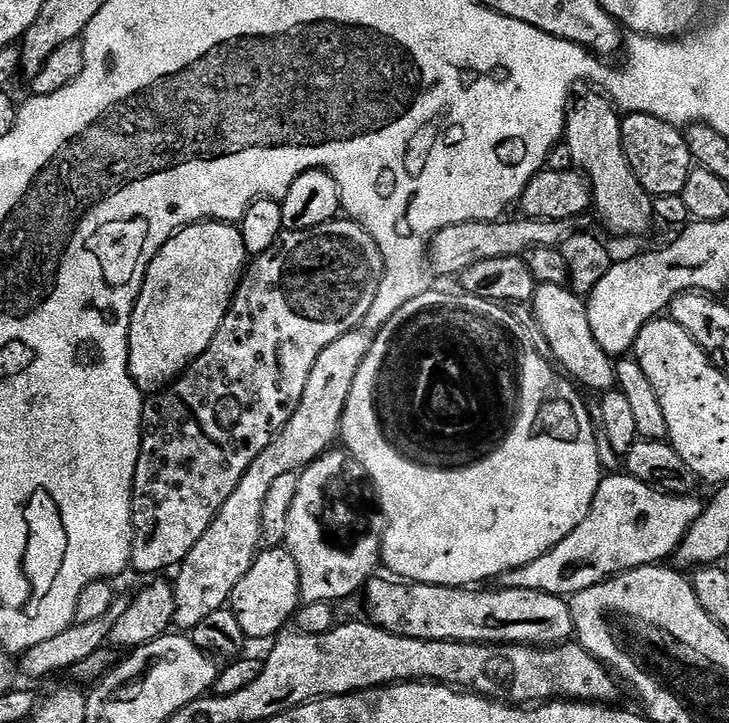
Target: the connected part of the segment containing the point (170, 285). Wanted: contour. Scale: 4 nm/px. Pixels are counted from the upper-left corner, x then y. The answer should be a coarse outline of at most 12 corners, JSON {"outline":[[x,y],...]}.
{"outline":[[189,224],[146,270],[128,372],[169,387],[214,342],[248,259]]}

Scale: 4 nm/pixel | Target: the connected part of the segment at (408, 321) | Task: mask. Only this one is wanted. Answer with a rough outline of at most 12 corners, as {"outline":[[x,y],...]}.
{"outline":[[426,291],[339,439],[401,581],[480,586],[590,514],[577,385]]}

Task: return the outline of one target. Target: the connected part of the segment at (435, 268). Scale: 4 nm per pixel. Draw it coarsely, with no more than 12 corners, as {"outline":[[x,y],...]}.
{"outline":[[471,220],[428,245],[433,273],[563,245],[563,220]]}

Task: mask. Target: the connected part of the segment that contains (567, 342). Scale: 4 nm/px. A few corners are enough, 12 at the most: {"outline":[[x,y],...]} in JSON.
{"outline":[[537,284],[530,307],[551,359],[581,389],[617,387],[585,297]]}

